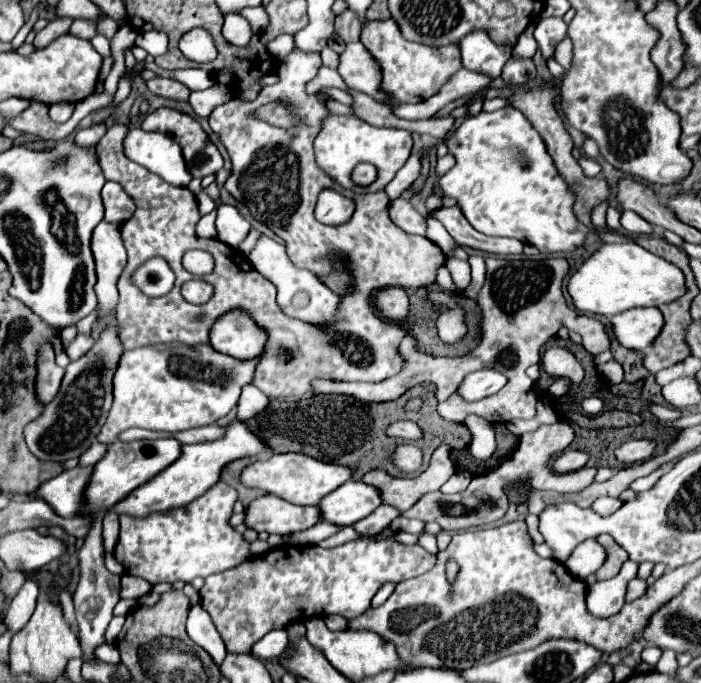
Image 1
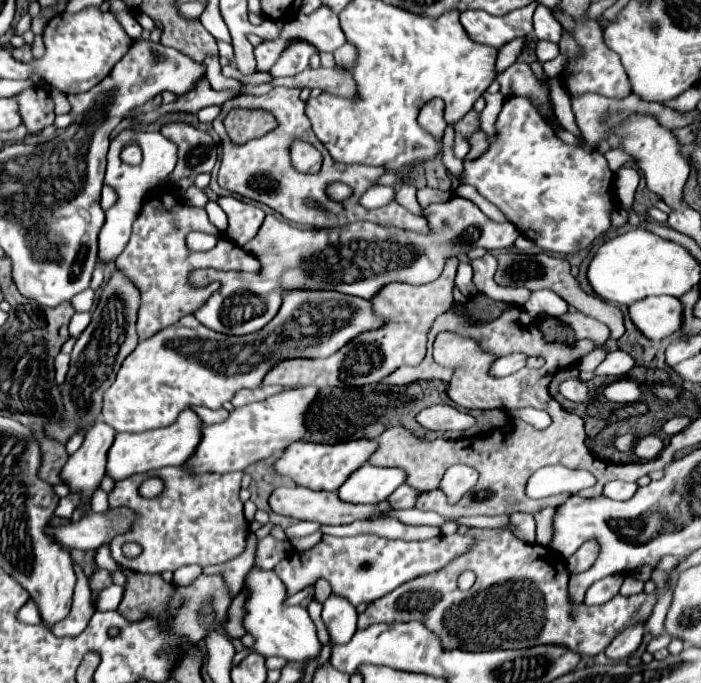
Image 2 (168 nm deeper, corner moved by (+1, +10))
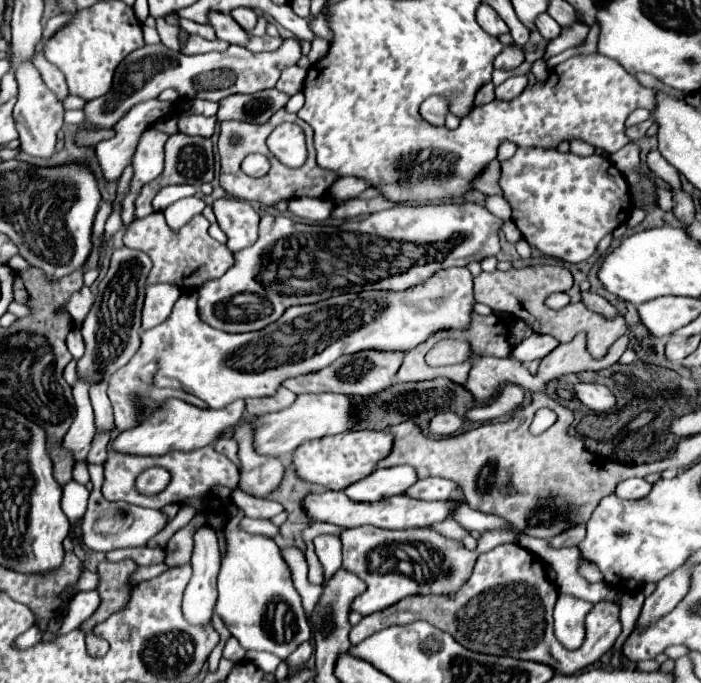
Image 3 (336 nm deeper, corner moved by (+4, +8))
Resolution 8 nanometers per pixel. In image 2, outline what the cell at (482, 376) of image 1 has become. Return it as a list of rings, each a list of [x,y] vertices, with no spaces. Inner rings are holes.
[[[511,354],[511,356],[497,358],[493,362],[493,366],[489,368],[489,374],[493,374],[493,376],[509,376],[509,374],[517,372],[519,368],[523,368],[525,360],[527,360],[525,354]]]

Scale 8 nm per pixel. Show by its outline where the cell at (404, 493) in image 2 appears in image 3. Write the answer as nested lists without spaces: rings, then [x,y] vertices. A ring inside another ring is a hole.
[[[430,476],[418,480],[406,494],[420,500],[448,500],[456,492],[458,484],[440,476]]]

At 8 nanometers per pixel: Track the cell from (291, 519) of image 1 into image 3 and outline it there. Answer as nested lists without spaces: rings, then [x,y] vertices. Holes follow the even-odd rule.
[[[332,490],[322,492],[322,494],[310,494],[304,500],[304,508],[306,508],[306,512],[312,520],[330,522],[330,524],[336,524],[336,526],[342,526],[342,528],[372,524],[372,526],[388,528],[388,530],[432,526],[436,522],[442,522],[442,520],[450,518],[456,512],[458,506],[460,506],[460,502],[454,500],[454,498],[440,500],[440,502],[426,502],[426,500],[414,500],[406,494],[390,496],[390,498],[378,500],[378,502],[356,502],[356,500],[350,500],[344,492],[332,492]]]

